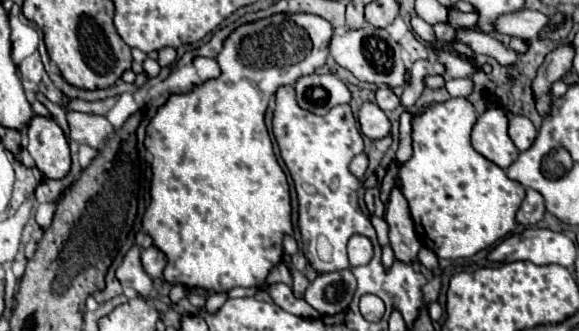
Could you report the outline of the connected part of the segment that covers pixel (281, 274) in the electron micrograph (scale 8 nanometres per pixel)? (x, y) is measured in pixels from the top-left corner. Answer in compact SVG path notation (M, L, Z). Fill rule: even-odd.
M278 264L272 272L270 272L270 276L268 276L268 284L276 284L276 282L284 282L284 284L288 284L290 286L290 280L292 280L292 274L290 274L290 268L288 266L284 266L284 264Z

